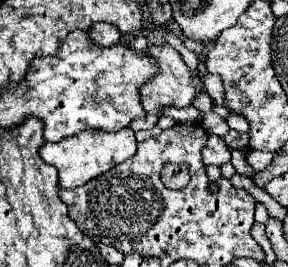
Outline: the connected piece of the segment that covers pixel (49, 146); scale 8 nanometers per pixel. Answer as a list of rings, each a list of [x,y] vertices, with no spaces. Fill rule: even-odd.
[[[126,127],[117,132],[105,132],[99,129],[85,129],[79,135],[73,135],[71,139],[61,139],[59,143],[45,143],[39,149],[39,155],[45,163],[57,167],[59,171],[59,187],[81,187],[89,179],[109,171],[111,167],[127,161],[129,157],[135,155],[138,142],[135,138],[135,132]]]

